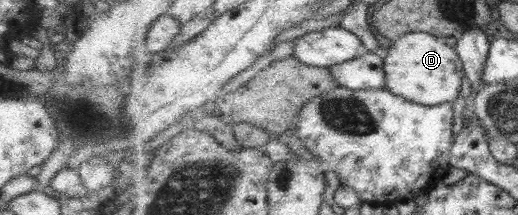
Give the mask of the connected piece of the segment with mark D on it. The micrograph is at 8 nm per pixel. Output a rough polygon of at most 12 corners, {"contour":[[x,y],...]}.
{"contour":[[406,33],[385,88],[426,106],[458,98],[464,63],[443,38]]}

